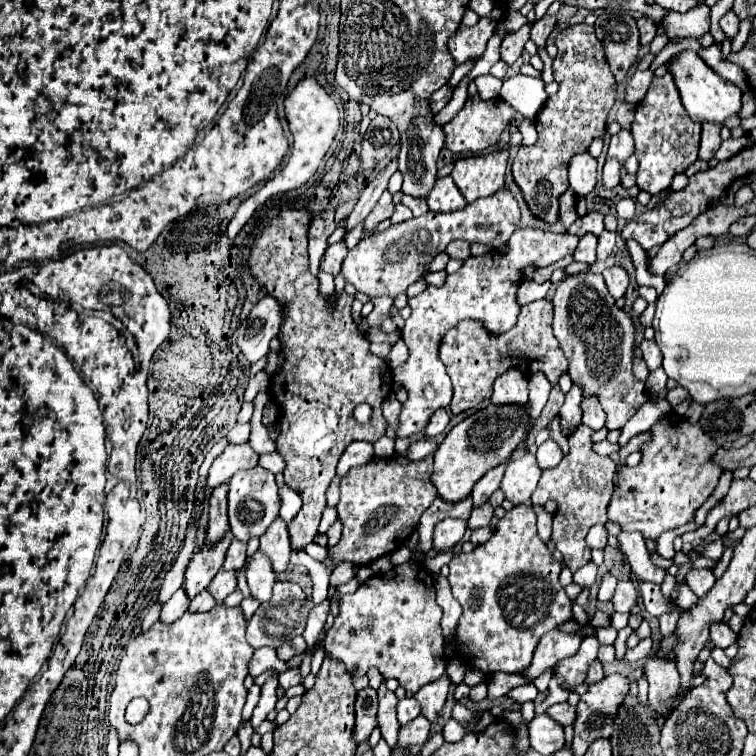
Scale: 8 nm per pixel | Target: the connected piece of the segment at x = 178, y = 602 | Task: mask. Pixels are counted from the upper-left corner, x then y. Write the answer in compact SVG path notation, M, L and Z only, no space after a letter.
M180 588L180 590L176 590L176 592L172 594L172 598L164 604L162 614L160 614L160 620L164 620L164 622L170 624L170 622L176 620L178 616L182 616L182 614L188 610L188 606L190 606L190 598L188 598L186 590Z

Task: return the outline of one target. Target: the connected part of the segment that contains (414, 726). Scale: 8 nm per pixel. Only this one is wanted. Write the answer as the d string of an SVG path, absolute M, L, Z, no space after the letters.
M420 714L412 722L404 724L398 732L398 748L410 748L410 746L422 746L428 740L430 722Z

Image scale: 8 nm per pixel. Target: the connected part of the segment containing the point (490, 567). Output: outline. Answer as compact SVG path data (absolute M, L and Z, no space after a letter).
M514 506L512 510L508 510L500 518L492 538L486 544L476 546L470 554L456 554L450 560L448 568L452 594L462 604L462 616L458 620L454 636L456 652L464 664L484 672L486 676L494 672L516 674L528 670L542 634L572 618L572 602L558 582L562 566L538 538L536 514L530 506Z

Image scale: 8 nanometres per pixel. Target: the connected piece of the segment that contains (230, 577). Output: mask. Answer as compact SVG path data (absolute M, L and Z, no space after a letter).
M220 570L220 572L214 576L208 592L216 598L216 602L222 602L230 592L236 590L236 584L238 584L238 580L236 580L236 572L234 572L234 570L230 570L230 572Z

